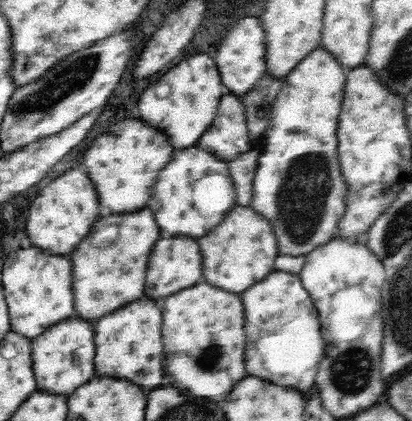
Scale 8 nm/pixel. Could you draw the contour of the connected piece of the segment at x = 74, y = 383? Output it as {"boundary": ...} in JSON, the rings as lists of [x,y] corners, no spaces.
{"boundary":[[[69,317],[49,326],[43,334],[32,339],[33,370],[39,390],[57,394],[71,394],[95,374],[94,322],[80,317]]]}

